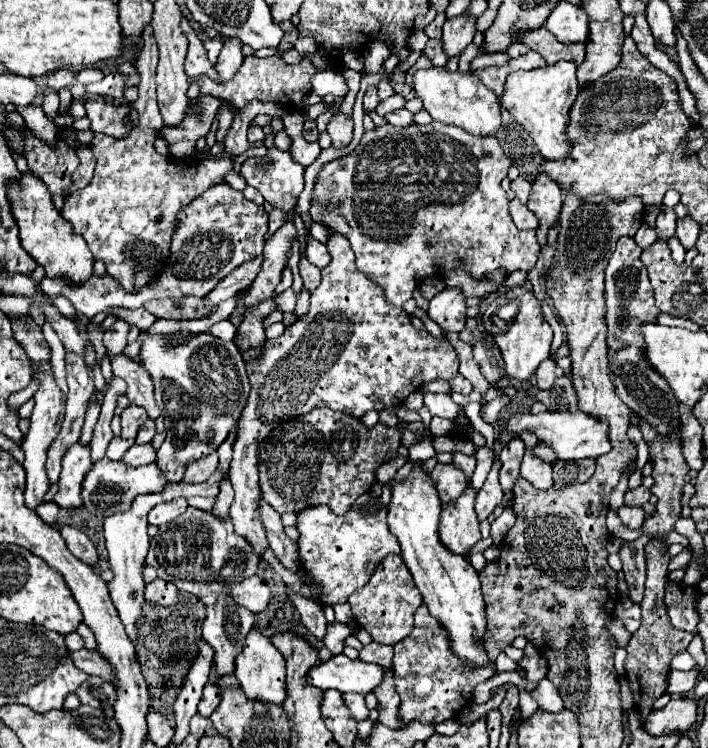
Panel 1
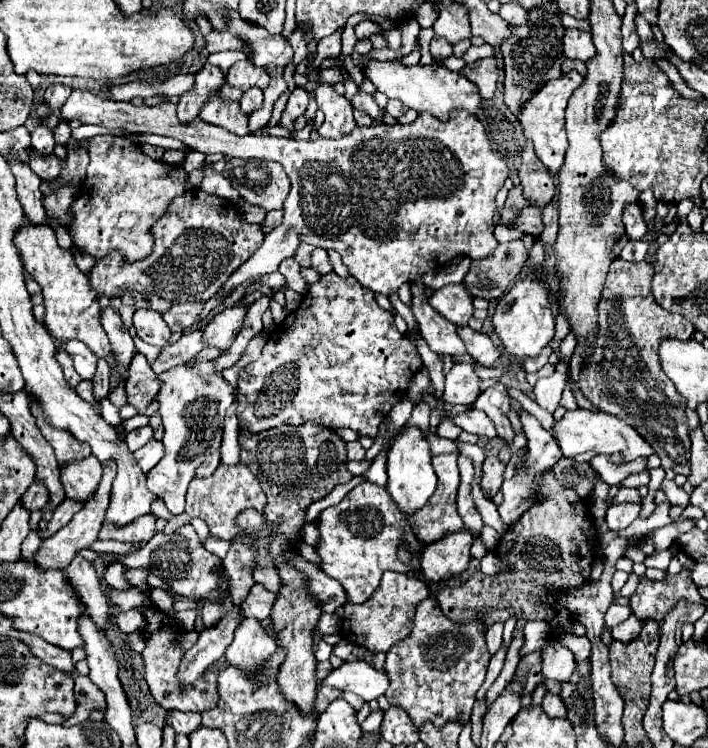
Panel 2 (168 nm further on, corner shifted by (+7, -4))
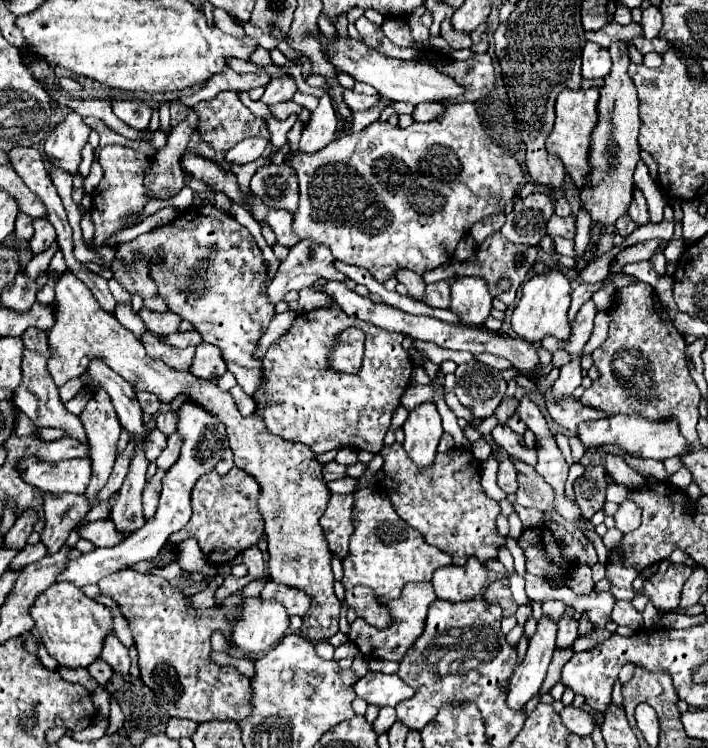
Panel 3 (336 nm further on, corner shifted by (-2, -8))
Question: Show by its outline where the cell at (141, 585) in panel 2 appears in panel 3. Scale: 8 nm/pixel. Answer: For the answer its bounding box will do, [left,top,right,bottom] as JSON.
[100,568,250,722]

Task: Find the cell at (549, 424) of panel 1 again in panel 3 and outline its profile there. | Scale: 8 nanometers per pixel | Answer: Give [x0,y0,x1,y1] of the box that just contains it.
[578,414,688,460]

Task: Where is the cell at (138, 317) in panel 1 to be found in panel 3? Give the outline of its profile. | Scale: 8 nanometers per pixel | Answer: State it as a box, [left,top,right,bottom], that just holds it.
[160,330,202,348]

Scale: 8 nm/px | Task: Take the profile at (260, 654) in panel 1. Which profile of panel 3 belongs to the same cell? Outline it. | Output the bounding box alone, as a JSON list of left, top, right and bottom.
[234,598,290,654]

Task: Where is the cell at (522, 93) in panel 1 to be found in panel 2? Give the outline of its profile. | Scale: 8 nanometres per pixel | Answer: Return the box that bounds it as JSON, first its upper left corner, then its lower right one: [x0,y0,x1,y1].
[519,70,583,174]

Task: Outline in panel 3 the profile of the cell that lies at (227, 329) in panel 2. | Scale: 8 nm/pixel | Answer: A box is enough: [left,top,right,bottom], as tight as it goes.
[190,342,226,378]

